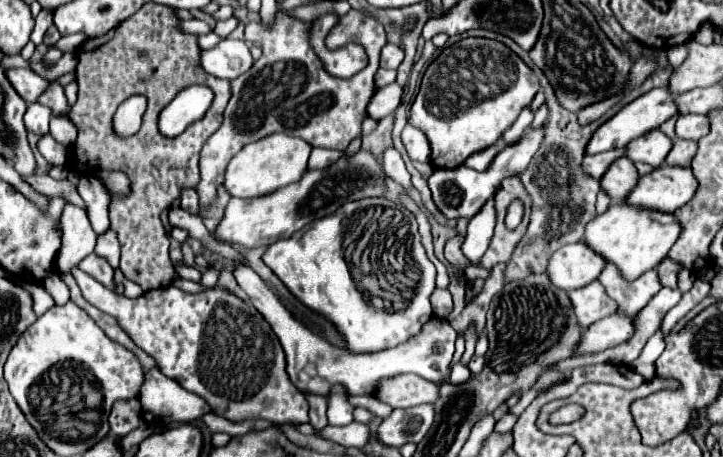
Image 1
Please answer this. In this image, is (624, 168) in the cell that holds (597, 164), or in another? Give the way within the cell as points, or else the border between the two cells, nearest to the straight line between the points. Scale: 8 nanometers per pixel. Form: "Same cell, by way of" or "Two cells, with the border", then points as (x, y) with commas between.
Two cells, with the border (599, 180), (602, 178), (602, 175), (606, 174), (606, 171), (611, 167), (611, 164), (616, 159), (622, 158), (625, 154)

